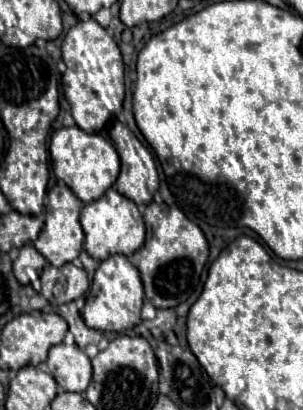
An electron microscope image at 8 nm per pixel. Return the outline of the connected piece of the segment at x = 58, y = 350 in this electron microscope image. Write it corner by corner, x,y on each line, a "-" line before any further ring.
76,344
52,346
46,364
54,364
54,380
66,392
84,392
92,380
90,358

